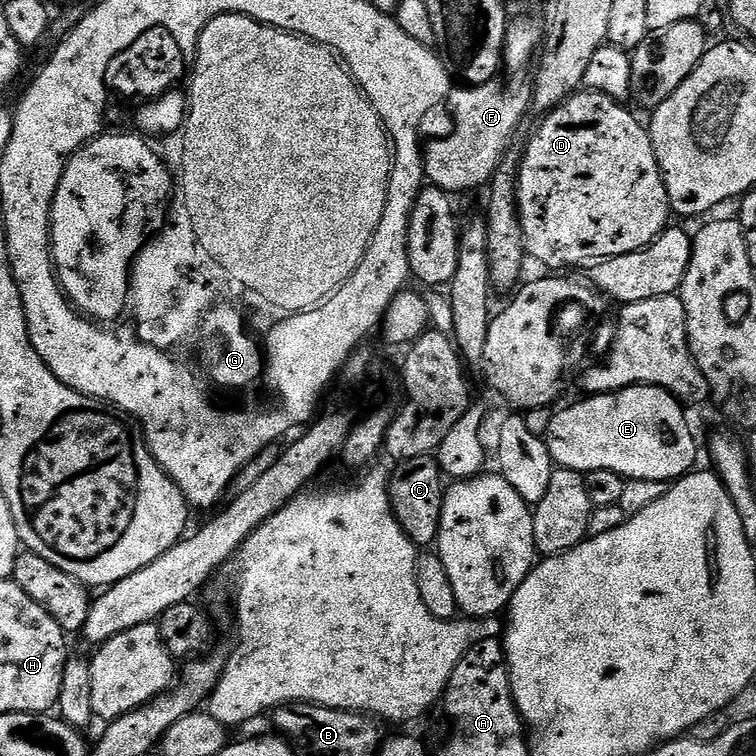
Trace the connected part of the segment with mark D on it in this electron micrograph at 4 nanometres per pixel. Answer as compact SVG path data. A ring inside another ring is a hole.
M581 90L575 96L570 97L565 104L559 104L554 111L547 113L544 120L536 128L536 133L528 140L528 145L522 148L520 166L516 173L516 209L520 212L520 225L524 235L524 251L532 256L540 264L548 268L572 268L575 264L587 265L589 262L609 260L622 254L637 252L647 248L649 244L660 239L665 228L669 227L670 209L668 207L668 195L664 185L664 176L658 166L658 158L654 154L652 139L648 136L647 127L636 121L632 112L624 109L625 105L619 100L610 98L601 92Z

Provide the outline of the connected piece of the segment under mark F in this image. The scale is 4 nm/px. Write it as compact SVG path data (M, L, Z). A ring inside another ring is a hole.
M500 82L490 84L477 84L475 86L453 87L446 101L446 109L452 115L452 133L441 140L427 141L423 149L424 175L427 183L434 188L440 188L443 192L457 194L456 192L468 192L471 188L480 188L489 183L496 175L500 162L505 152L509 151L512 135L520 124L524 115L529 115L532 103L532 90L526 83L508 84L503 88Z

